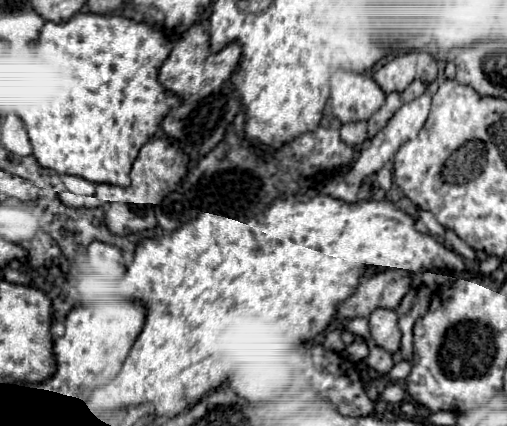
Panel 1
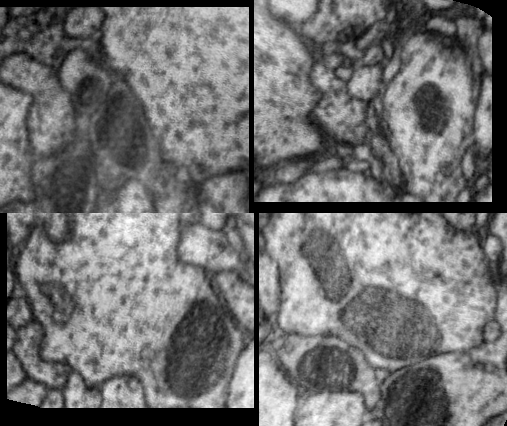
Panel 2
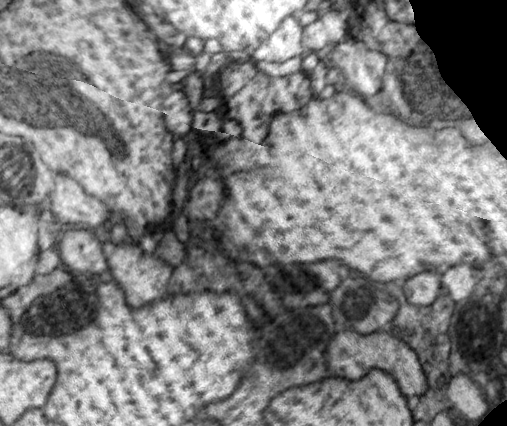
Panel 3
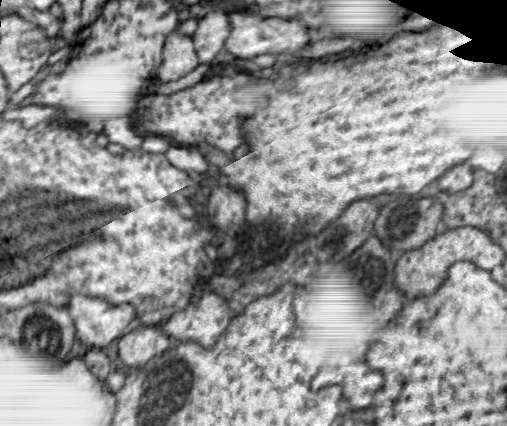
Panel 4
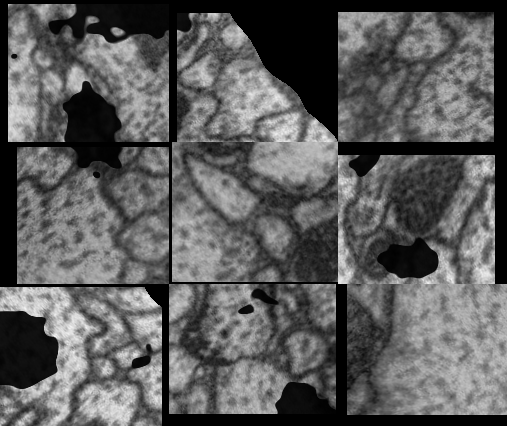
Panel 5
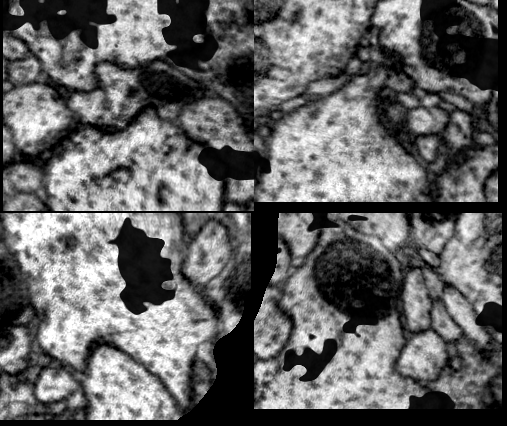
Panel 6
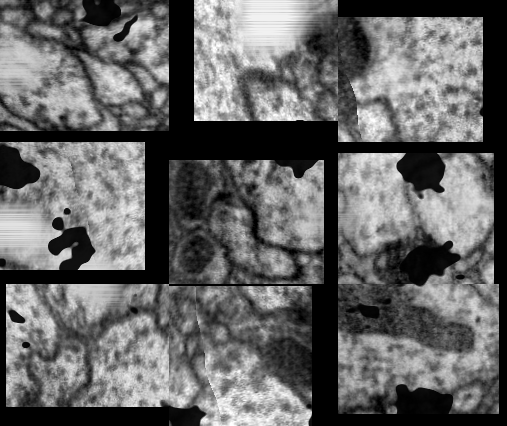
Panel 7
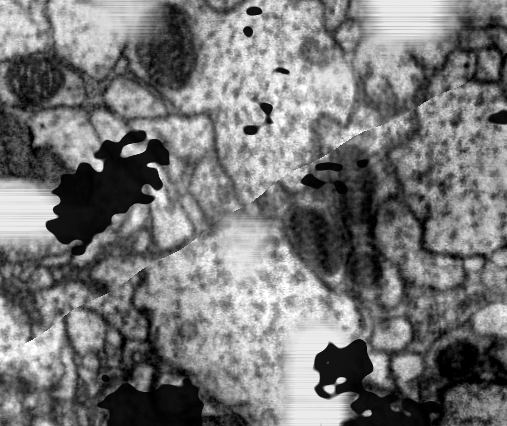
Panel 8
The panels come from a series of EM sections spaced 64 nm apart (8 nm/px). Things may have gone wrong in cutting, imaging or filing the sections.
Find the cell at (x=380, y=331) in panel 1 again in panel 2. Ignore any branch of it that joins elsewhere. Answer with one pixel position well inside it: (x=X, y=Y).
(x=366, y=83)

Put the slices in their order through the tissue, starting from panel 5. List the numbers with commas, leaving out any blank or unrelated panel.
5, 4, 3, 7, 8, 2, 1, 6

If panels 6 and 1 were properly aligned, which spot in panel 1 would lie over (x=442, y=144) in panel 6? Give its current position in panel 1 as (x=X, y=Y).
(x=360, y=344)

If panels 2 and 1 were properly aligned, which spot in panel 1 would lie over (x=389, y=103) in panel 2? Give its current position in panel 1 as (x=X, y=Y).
(x=424, y=325)

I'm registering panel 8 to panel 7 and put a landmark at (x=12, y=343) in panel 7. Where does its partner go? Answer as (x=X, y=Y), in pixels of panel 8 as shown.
(x=306, y=108)

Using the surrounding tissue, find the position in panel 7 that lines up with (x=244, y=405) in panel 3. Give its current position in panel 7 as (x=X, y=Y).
(x=56, y=387)

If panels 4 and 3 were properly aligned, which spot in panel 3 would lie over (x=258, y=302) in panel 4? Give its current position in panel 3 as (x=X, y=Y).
(x=200, y=295)

